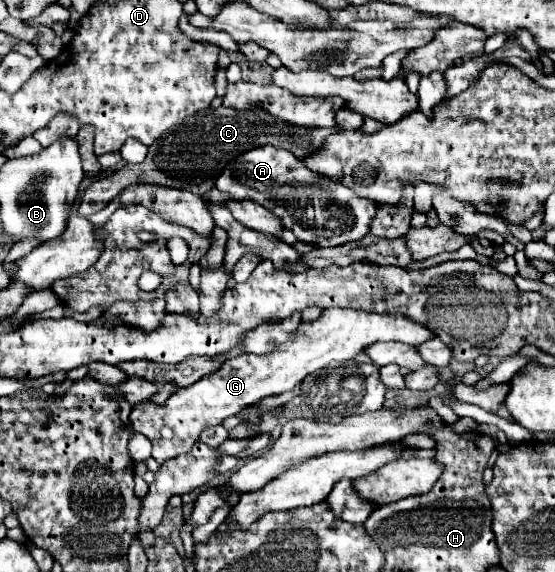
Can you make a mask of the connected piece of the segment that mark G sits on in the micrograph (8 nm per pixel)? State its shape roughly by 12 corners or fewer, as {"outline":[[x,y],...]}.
{"outline":[[325,309],[271,355],[239,355],[139,403],[131,427],[165,463],[267,395],[375,341],[433,333],[403,315]]}

